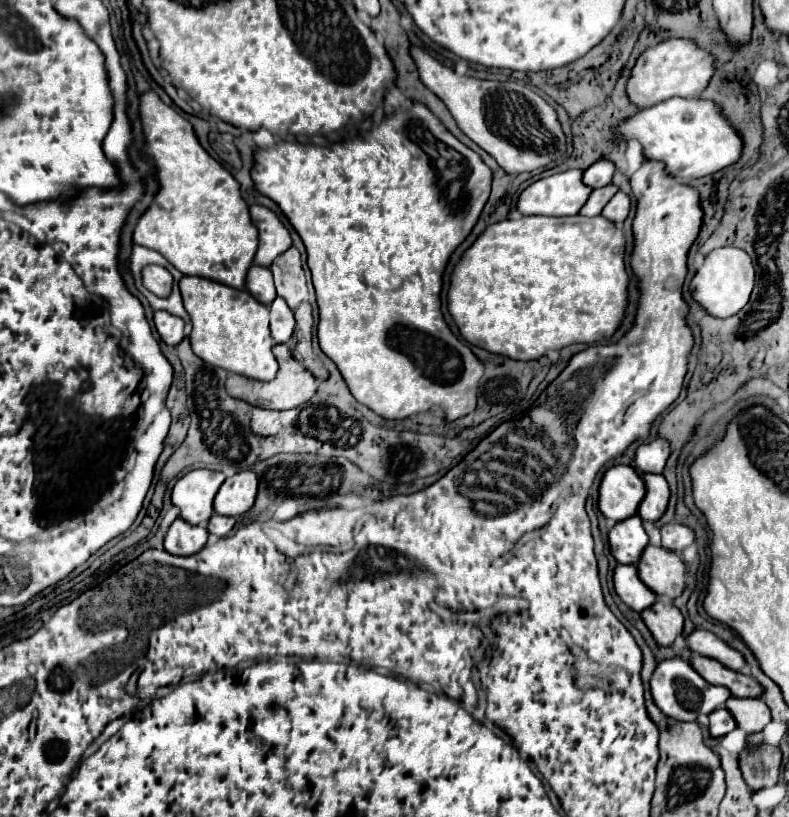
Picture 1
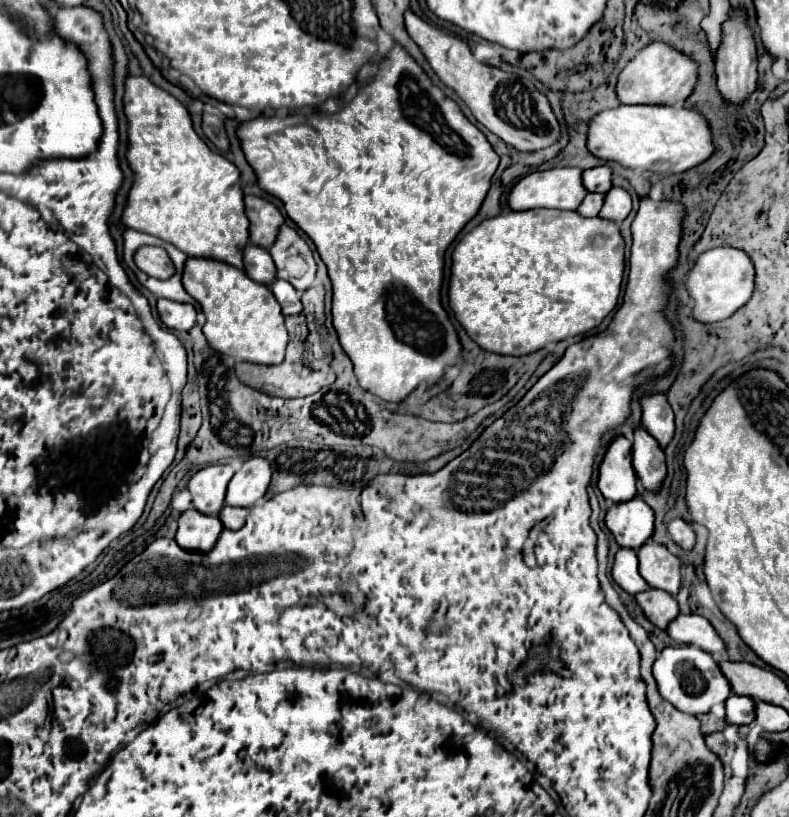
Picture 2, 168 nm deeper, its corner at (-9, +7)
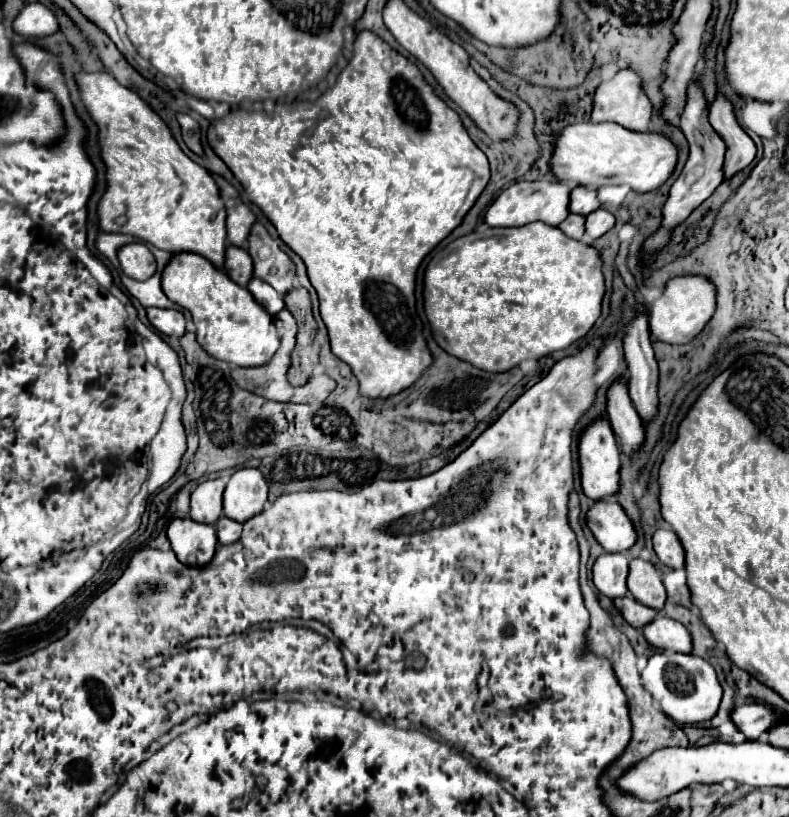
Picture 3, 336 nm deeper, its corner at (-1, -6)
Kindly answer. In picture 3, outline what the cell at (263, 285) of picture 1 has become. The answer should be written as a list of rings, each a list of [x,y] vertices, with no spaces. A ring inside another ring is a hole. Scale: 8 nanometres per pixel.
[[[228,246],[228,262],[224,268],[226,268],[226,274],[240,286],[248,286],[248,282],[254,278],[252,258],[244,248]]]

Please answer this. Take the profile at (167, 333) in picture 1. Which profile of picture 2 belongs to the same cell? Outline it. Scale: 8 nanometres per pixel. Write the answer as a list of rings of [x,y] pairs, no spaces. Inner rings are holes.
[[[158,299],[158,315],[166,327],[176,331],[190,331],[196,323],[196,309],[190,303]]]

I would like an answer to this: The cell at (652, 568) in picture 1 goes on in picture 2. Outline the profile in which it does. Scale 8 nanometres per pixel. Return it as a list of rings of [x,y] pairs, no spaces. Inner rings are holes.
[[[646,543],[638,549],[638,569],[642,579],[670,595],[676,595],[680,589],[680,559],[672,555],[664,545]]]

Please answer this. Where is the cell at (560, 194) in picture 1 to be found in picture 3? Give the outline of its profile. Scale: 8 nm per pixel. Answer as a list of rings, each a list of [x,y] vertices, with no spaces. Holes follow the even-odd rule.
[[[538,180],[538,182],[516,182],[506,188],[488,208],[484,222],[488,226],[524,226],[530,222],[544,222],[558,226],[568,214],[570,188],[558,180]]]

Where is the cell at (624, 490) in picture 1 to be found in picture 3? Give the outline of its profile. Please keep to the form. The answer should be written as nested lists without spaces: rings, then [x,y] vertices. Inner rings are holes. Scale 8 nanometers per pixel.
[[[596,420],[592,426],[584,430],[580,436],[580,478],[582,478],[582,490],[584,494],[600,502],[608,496],[618,494],[620,490],[620,450],[616,444],[616,438],[612,434],[612,428],[608,420]]]

